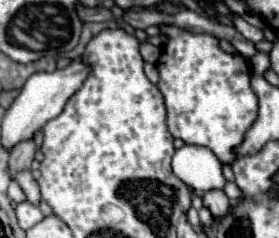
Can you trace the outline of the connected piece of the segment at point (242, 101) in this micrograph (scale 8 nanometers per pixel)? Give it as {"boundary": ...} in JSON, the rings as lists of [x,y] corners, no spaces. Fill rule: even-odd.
{"boundary":[[[159,25],[161,35],[167,37],[163,53],[157,61],[159,83],[157,89],[165,97],[167,107],[167,127],[173,137],[183,139],[191,145],[203,145],[211,149],[221,163],[233,161],[233,147],[243,141],[245,131],[257,117],[257,97],[251,89],[251,71],[243,55],[229,55],[219,47],[219,39],[209,33],[191,33],[177,25]]]}

